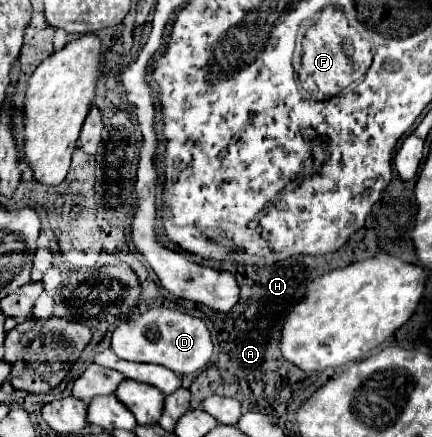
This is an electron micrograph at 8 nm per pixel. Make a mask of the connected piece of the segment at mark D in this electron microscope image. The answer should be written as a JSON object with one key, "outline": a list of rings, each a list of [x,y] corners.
{"outline":[[[163,306],[135,314],[129,322],[117,326],[111,336],[111,348],[123,360],[161,364],[179,376],[201,372],[213,354],[211,334],[203,318]]]}

